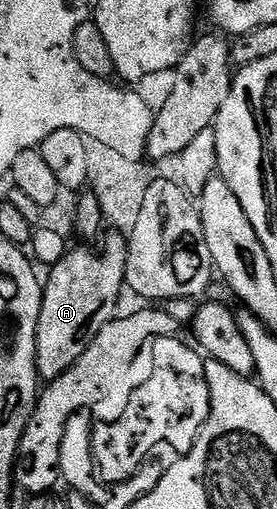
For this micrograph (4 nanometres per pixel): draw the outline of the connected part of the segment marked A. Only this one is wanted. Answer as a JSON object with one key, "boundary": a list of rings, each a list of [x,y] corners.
{"boundary":[[[125,234],[110,235],[102,247],[102,259],[94,255],[82,255],[77,259],[70,253],[62,262],[49,268],[50,276],[44,279],[40,321],[36,329],[38,374],[43,380],[60,377],[80,361],[97,334],[115,318],[118,298],[126,287],[127,246]]]}

